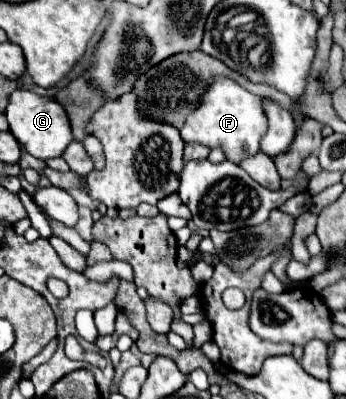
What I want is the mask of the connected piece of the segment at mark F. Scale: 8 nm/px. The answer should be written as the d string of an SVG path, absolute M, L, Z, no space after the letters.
M225 76L213 78L209 90L201 96L199 108L185 118L179 128L185 142L199 142L209 148L223 148L227 160L239 164L245 156L259 152L259 138L265 134L267 116L261 108L261 98L241 88L237 82Z

